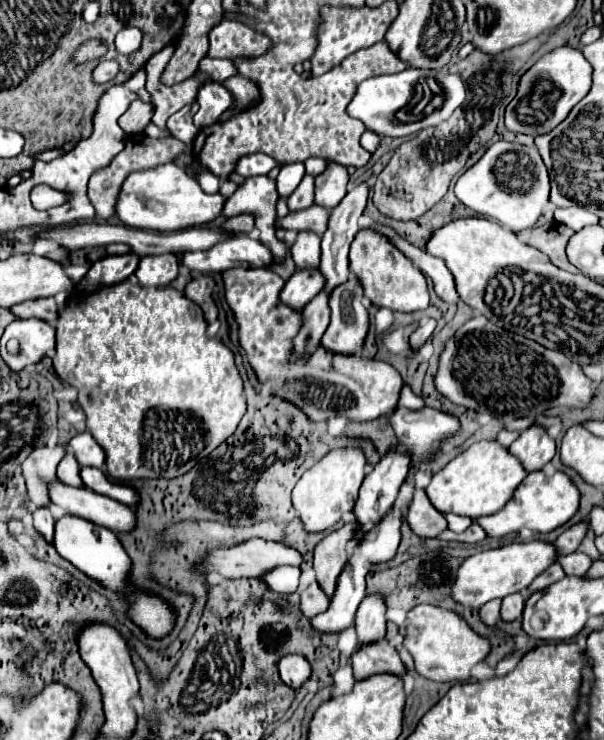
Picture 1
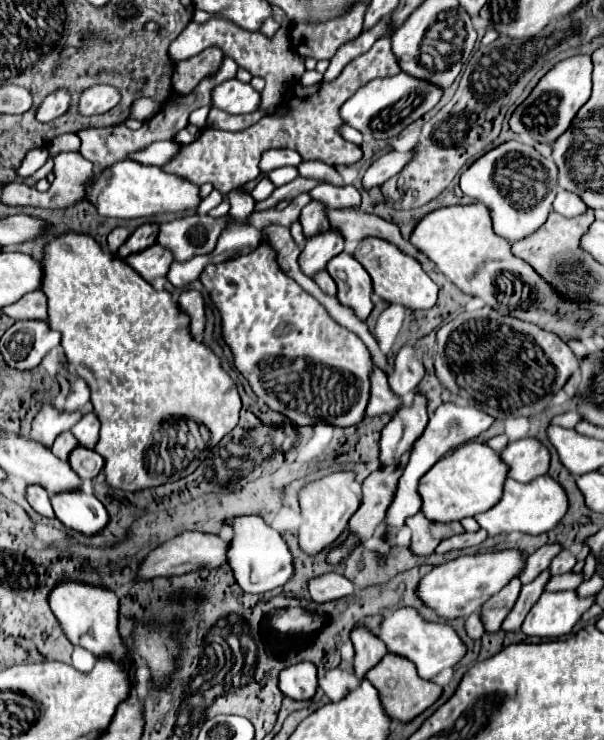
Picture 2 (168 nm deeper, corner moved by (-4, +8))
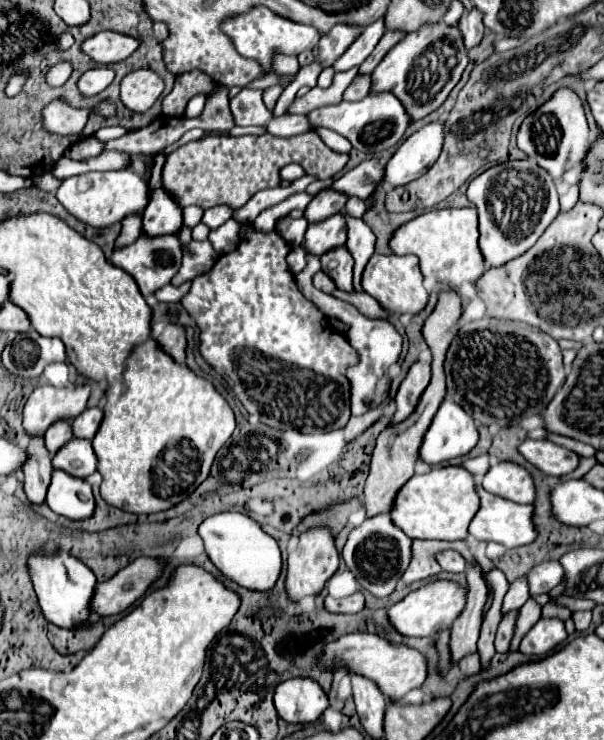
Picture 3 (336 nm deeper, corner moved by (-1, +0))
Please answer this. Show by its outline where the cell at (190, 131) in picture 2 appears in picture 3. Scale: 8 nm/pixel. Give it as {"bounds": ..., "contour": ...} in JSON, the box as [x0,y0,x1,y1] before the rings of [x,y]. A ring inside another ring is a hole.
{"bounds":[143,153,183,237],"contour":[[[163,153],[155,155],[155,163],[151,169],[151,201],[143,211],[143,235],[147,237],[159,237],[159,235],[173,235],[179,233],[183,219],[181,219],[181,209],[173,201],[173,197],[163,191],[159,177],[165,163],[166,157]]]}

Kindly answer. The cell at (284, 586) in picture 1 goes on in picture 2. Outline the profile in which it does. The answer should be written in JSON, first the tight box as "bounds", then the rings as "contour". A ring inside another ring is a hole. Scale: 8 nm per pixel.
{"bounds":[224,515,292,593],"contour":[[[238,515],[224,521],[232,527],[234,537],[230,539],[226,561],[234,571],[234,579],[246,593],[266,593],[282,587],[292,577],[292,555],[282,535],[264,523],[258,515]]]}

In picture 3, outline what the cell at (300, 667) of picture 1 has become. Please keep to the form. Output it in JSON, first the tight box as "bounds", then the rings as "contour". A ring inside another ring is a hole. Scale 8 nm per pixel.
{"bounds":[275,677,327,723],"contour":[[[295,677],[275,687],[275,707],[289,723],[315,721],[327,709],[327,693],[311,677]]]}

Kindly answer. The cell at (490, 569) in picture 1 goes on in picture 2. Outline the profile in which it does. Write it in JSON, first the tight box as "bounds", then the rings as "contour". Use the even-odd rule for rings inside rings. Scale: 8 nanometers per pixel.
{"bounds":[418,549,524,621],"contour":[[[506,549],[498,553],[476,553],[462,555],[458,559],[446,561],[426,573],[418,583],[418,599],[430,609],[434,609],[442,619],[450,621],[462,615],[470,615],[482,607],[490,595],[496,595],[518,571],[522,571],[524,559],[516,549]]]}

